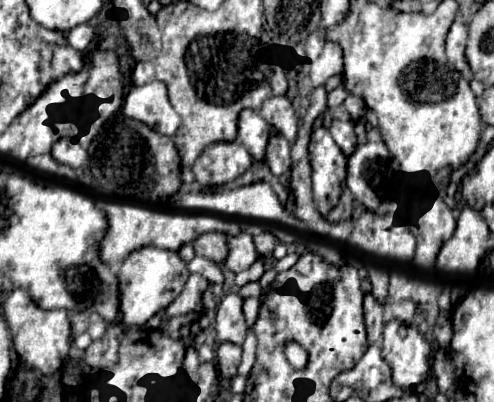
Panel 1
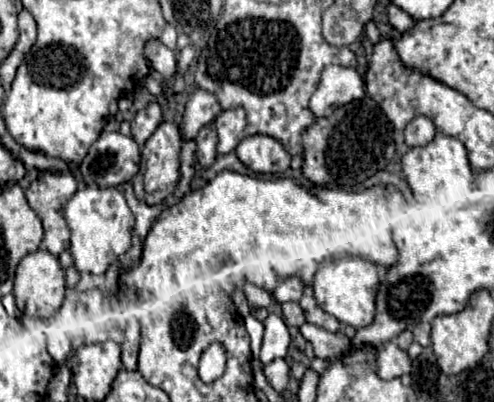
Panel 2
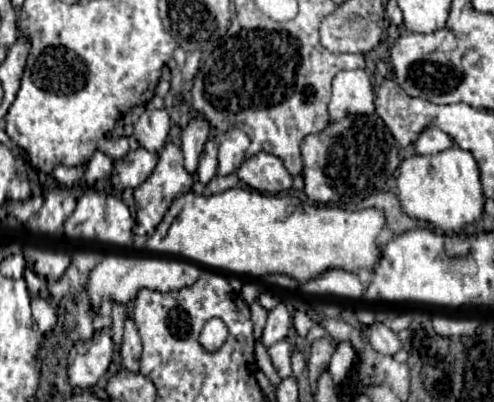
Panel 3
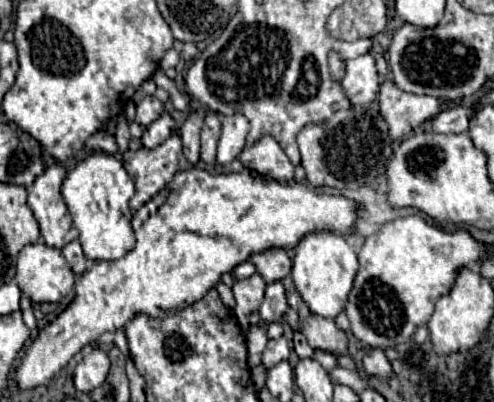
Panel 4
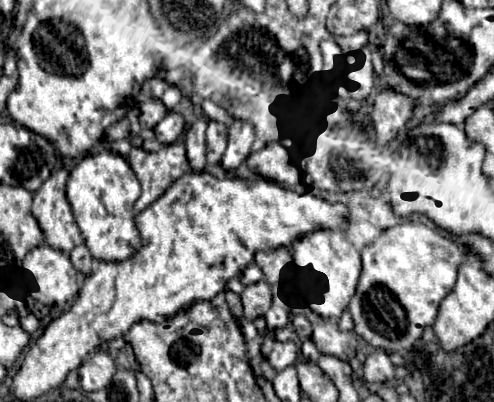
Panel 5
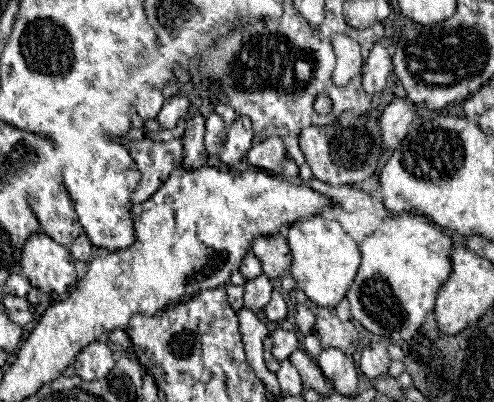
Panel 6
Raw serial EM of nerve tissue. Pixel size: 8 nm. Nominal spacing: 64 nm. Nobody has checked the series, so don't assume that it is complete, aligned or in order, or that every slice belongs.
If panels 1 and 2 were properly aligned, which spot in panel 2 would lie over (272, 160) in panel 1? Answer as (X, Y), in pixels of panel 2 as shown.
(213, 152)

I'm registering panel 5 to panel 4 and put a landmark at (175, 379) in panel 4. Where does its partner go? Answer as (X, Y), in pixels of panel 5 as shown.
(181, 382)

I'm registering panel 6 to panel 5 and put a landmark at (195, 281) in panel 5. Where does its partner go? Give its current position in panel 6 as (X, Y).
(196, 273)

